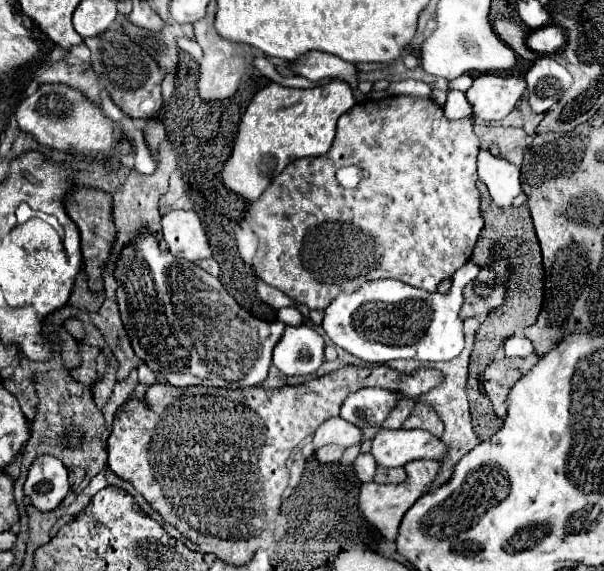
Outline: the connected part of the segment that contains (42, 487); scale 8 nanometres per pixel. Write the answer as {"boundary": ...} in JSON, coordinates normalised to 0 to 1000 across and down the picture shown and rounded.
{"boundary":[[[65,799],[51,813],[41,865],[58,890],[71,897],[94,890],[111,869],[114,855],[114,823],[91,799]]]}

